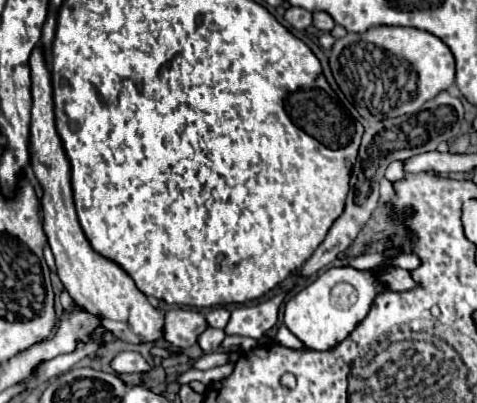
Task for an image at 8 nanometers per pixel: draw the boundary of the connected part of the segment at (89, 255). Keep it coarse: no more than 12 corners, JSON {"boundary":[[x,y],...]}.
{"boundary":[[43,47],[29,57],[29,167],[73,301],[129,343],[163,335],[133,279],[91,249],[73,205]]}

